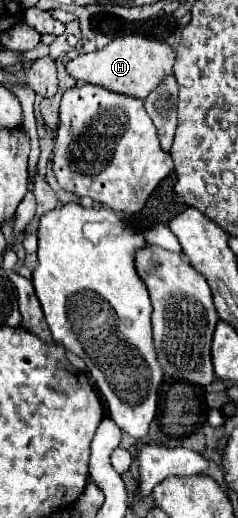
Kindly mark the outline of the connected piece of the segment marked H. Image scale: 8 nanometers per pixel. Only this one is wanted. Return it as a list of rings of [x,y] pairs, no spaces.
[[[121,36],[97,52],[73,58],[67,64],[67,72],[77,82],[103,86],[109,88],[111,92],[129,94],[133,98],[145,100],[145,96],[149,96],[149,92],[153,92],[153,88],[157,88],[161,80],[165,80],[165,76],[173,74],[173,62],[175,50],[167,42],[149,40],[143,36]]]

